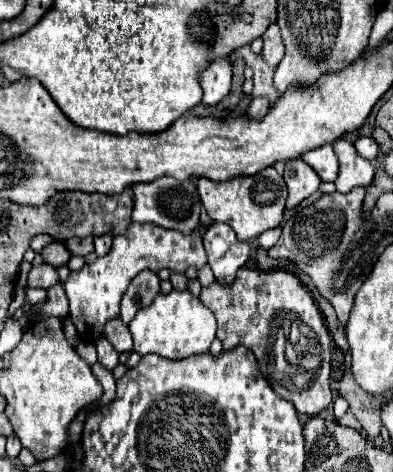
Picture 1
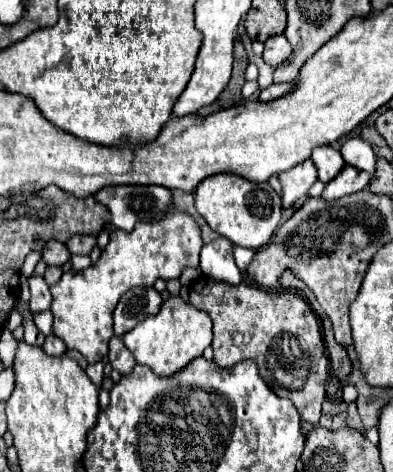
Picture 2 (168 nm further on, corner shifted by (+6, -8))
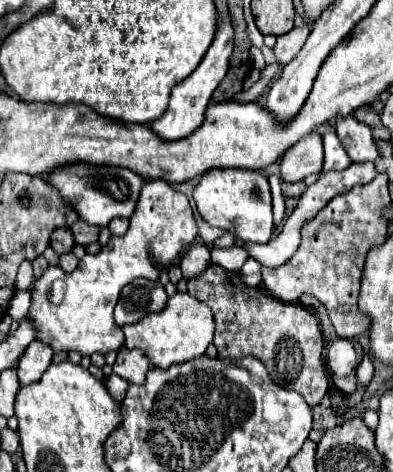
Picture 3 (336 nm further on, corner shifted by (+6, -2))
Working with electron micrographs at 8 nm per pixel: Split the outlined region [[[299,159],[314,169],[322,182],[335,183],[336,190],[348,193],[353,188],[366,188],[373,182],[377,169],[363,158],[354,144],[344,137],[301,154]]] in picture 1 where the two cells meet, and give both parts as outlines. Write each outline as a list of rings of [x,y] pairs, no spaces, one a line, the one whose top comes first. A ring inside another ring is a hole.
[[[344,137],[333,142],[335,156],[339,163],[339,171],[335,180],[336,190],[341,193],[348,193],[353,188],[366,188],[373,182],[377,169],[371,160],[363,158],[354,144]]]
[[[325,144],[321,148],[315,148],[301,154],[299,159],[314,169],[322,182],[335,183],[339,171],[339,163],[333,149],[333,144]]]

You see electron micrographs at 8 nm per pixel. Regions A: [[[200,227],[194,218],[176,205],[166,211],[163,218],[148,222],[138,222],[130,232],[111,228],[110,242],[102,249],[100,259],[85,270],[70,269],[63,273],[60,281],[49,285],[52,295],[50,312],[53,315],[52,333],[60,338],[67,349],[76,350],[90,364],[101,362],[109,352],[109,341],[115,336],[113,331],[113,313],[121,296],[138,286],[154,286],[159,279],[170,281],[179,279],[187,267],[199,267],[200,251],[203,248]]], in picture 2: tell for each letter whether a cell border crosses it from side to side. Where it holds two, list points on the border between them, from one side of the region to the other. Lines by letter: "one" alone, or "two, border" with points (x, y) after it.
A: one

